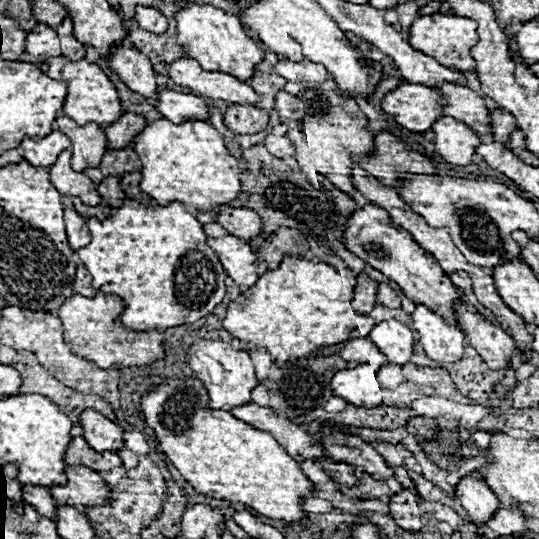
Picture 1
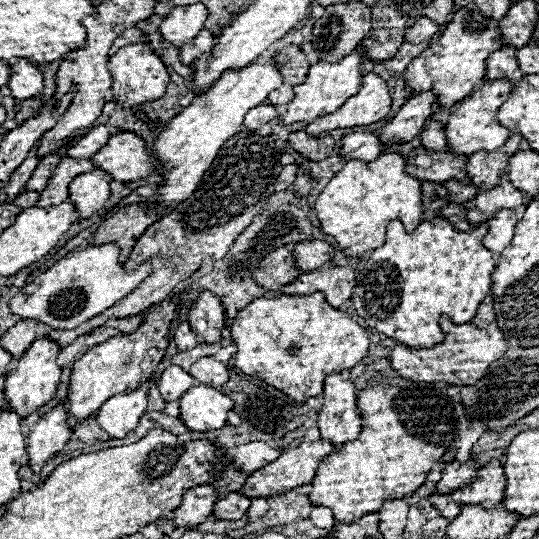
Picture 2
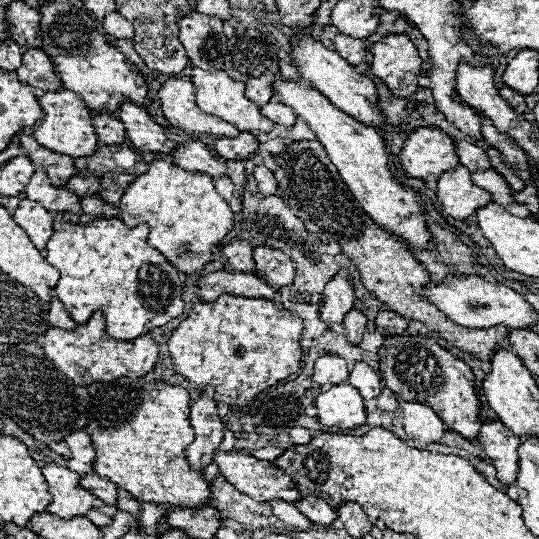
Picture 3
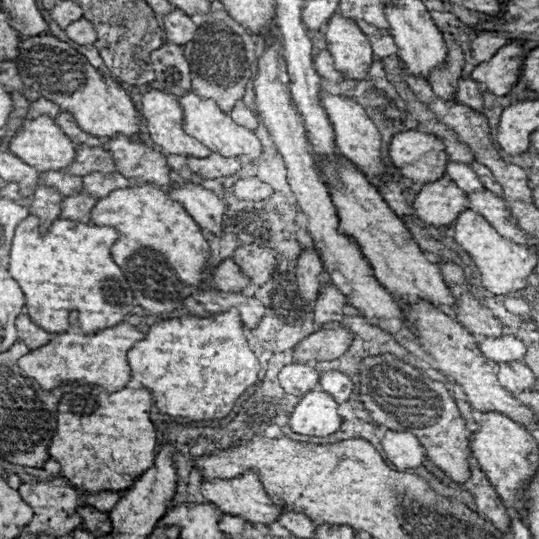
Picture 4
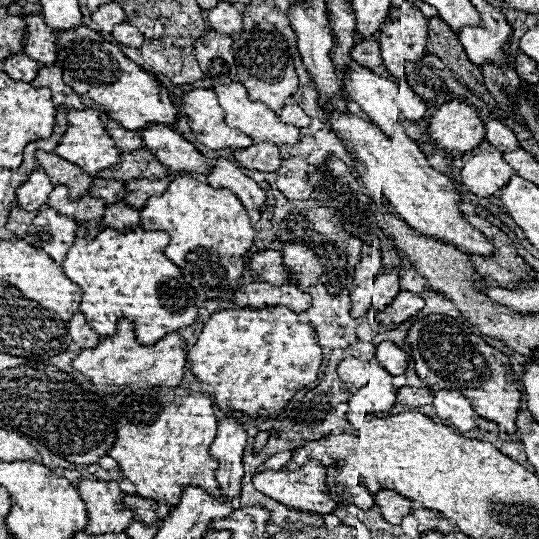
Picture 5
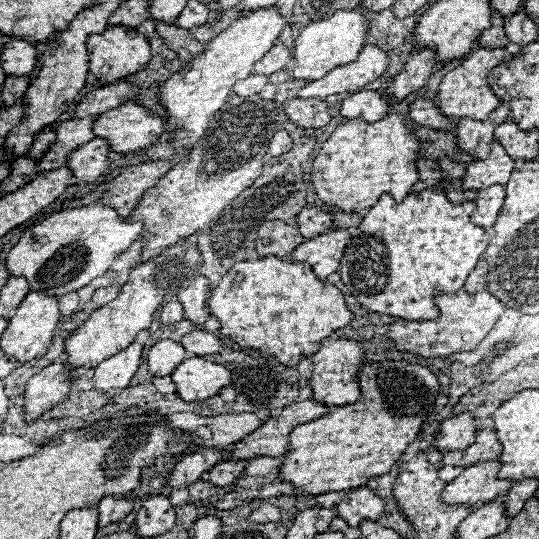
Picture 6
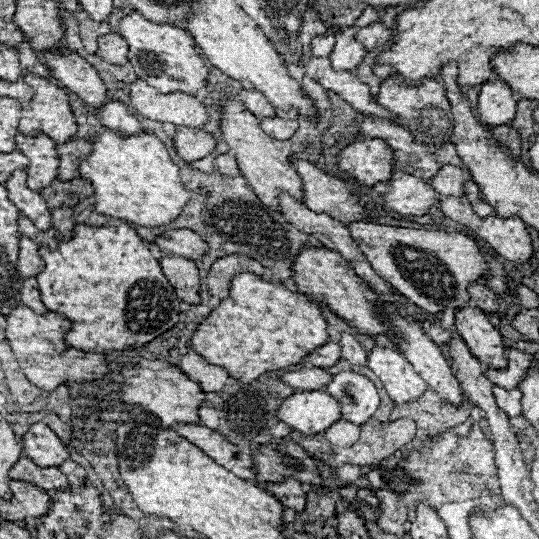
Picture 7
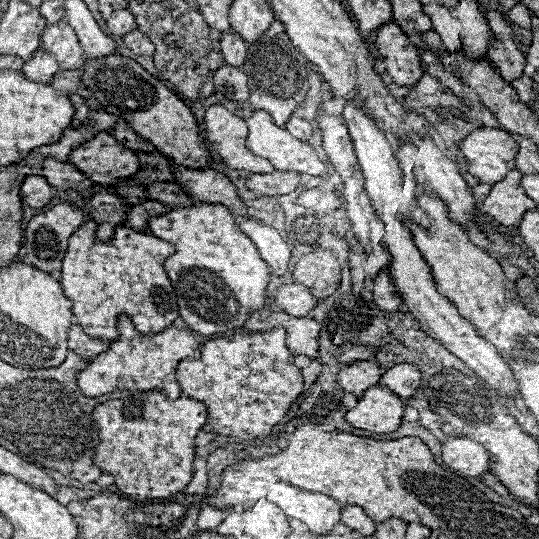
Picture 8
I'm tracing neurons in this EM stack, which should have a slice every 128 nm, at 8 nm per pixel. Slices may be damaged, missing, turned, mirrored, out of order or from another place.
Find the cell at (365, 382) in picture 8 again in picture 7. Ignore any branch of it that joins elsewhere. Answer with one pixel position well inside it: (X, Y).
(308, 379)

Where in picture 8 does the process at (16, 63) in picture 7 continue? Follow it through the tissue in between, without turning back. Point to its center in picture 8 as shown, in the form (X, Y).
(41, 68)

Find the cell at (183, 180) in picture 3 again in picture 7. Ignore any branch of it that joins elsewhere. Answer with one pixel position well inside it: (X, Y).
(134, 180)

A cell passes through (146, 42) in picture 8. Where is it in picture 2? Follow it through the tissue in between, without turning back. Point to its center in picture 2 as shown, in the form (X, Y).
(422, 30)

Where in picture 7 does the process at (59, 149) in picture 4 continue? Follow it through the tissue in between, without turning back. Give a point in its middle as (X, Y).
(45, 107)

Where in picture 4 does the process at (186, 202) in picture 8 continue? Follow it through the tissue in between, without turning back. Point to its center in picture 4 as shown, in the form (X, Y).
(101, 185)

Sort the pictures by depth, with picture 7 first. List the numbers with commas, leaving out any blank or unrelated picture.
7, 1, 6, 2, 3, 5, 4, 8

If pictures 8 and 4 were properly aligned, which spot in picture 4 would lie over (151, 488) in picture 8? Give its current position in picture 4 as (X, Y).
(106, 476)

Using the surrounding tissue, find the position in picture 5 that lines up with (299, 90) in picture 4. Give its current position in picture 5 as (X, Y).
(348, 83)

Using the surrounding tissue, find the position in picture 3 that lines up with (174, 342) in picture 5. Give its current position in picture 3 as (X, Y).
(153, 332)

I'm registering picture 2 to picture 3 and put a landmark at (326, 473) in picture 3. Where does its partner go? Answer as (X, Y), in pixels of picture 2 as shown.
(212, 473)

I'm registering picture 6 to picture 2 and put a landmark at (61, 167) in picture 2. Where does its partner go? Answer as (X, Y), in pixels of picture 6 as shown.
(47, 136)

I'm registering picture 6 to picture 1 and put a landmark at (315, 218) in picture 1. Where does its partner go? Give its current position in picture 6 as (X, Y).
(251, 212)

